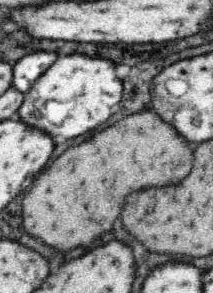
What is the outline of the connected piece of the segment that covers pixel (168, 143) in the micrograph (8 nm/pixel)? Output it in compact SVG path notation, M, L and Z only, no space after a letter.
M157 113L129 115L91 139L69 147L41 173L23 199L25 229L61 251L93 241L119 219L123 197L143 187L179 183L193 167L193 149Z

